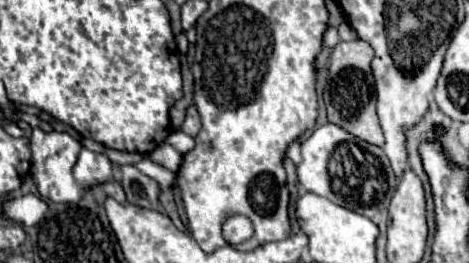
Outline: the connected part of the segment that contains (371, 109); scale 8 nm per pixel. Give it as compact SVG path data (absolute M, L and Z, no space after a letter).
M364 40L340 42L330 54L330 68L328 68L330 72L324 90L324 102L328 108L328 122L344 128L346 132L354 134L356 138L368 144L384 146L384 134L376 114L376 88L370 70L372 58L374 58L374 50L368 42Z

